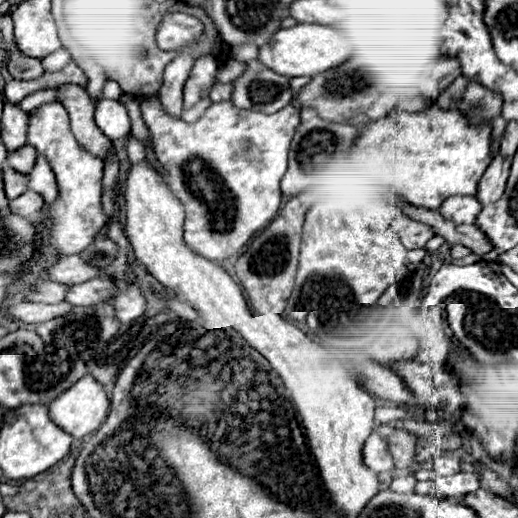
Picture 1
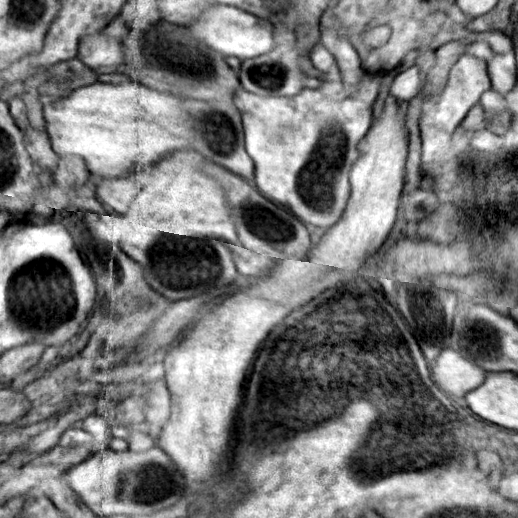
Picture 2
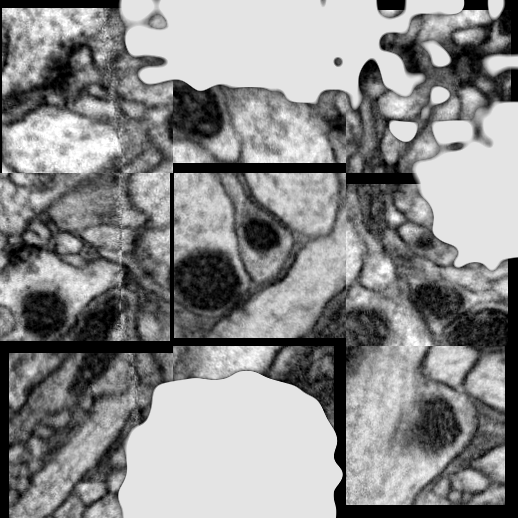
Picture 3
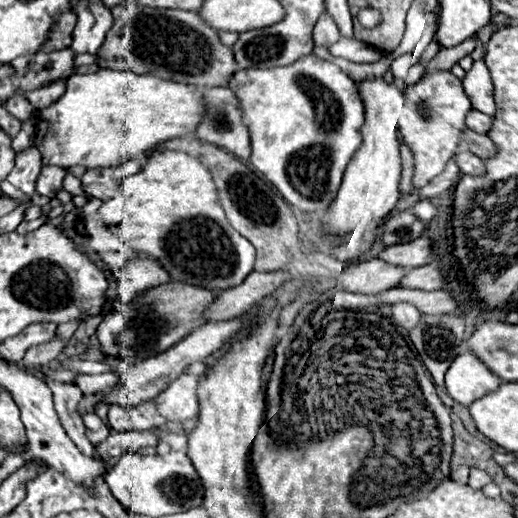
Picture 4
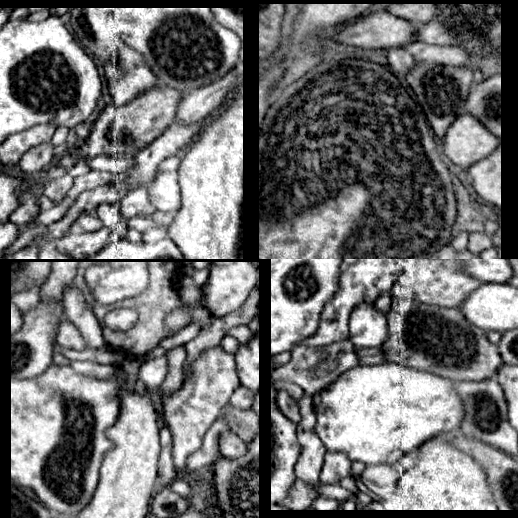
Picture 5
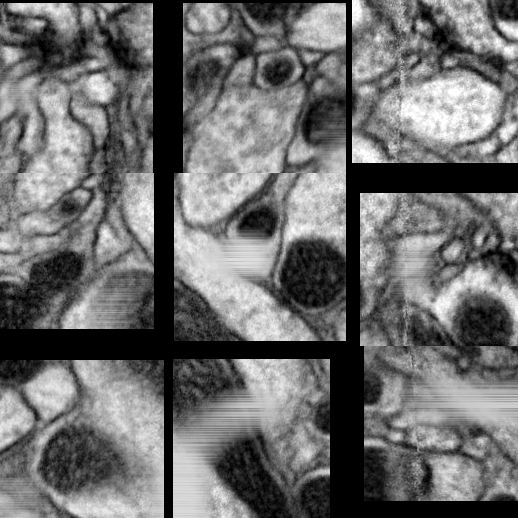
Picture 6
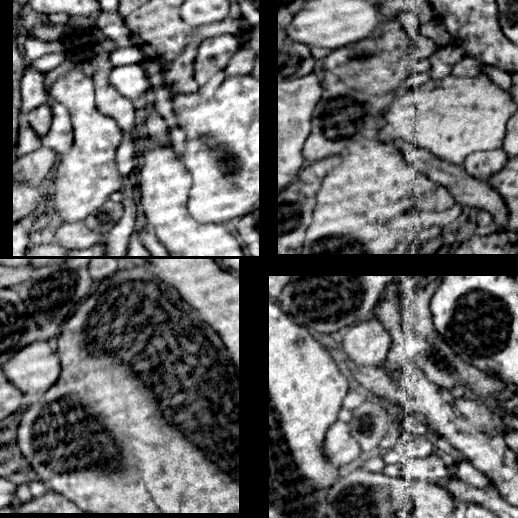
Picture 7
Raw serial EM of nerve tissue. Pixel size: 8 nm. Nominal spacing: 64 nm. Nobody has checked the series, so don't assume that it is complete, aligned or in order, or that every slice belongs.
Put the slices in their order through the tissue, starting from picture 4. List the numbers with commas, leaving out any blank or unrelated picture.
4, 5, 2, 1, 7, 6, 3

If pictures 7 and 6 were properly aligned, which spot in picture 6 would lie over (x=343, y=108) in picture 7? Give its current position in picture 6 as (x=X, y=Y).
(x=329, y=113)

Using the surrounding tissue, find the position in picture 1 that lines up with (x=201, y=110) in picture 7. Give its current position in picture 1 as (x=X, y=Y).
(x=188, y=145)

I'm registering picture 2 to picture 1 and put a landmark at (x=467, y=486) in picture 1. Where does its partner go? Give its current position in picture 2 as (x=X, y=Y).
(x=72, y=443)

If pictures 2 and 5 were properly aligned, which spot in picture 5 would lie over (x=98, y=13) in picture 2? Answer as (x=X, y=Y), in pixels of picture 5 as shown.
(x=367, y=294)

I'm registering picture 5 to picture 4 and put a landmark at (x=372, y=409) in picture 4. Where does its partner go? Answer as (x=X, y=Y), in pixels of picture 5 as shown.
(x=369, y=166)

